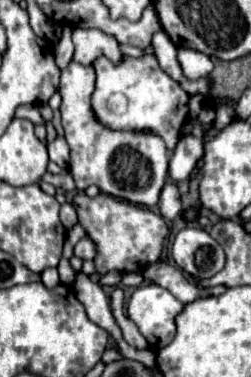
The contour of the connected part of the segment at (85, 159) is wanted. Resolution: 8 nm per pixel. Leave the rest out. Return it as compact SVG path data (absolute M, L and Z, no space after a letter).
M72 61L62 71L58 91L62 95L62 105L60 105L62 127L66 131L66 141L70 145L70 173L74 177L76 187L84 191L88 185L98 185L102 193L108 193L112 197L126 199L136 205L154 207L160 199L160 191L168 177L168 149L164 141L156 133L150 133L150 131L110 131L94 117L92 107L90 107L90 95L94 91L94 67L92 65L84 67Z

